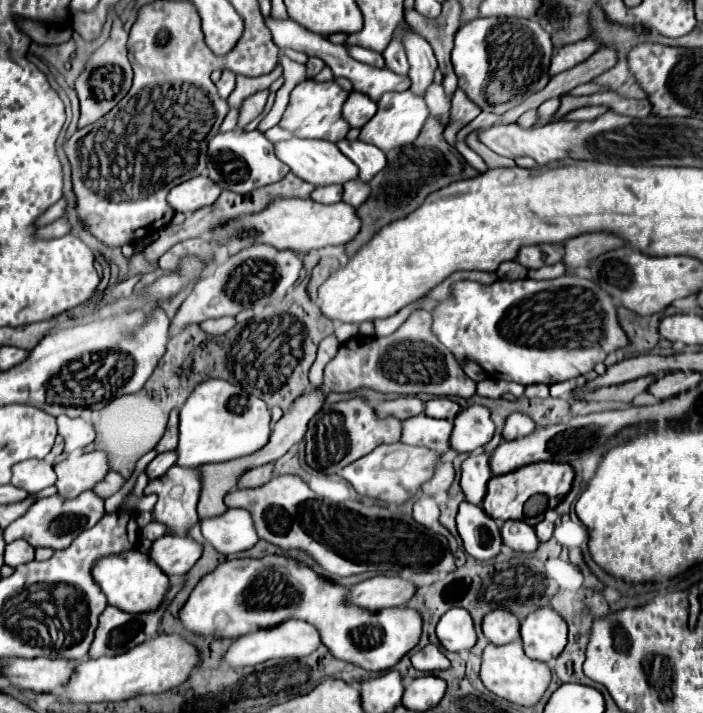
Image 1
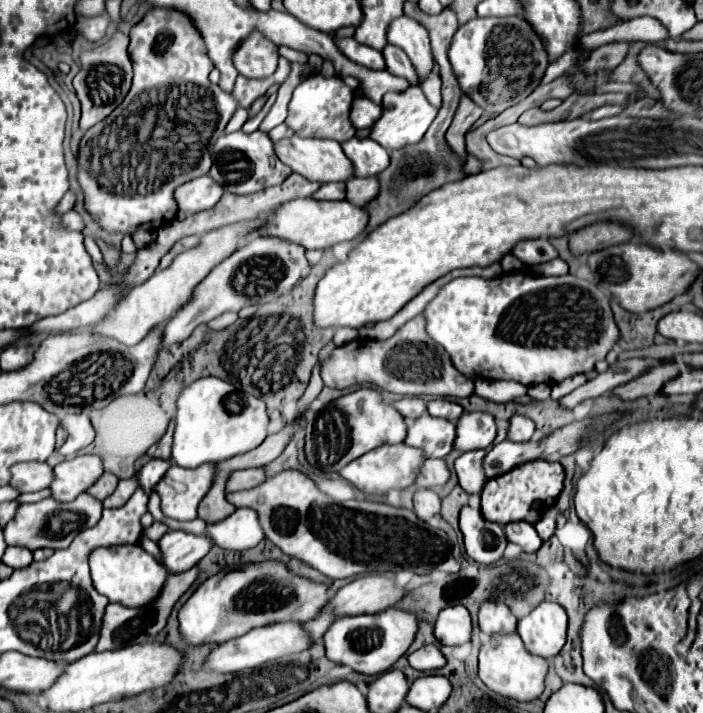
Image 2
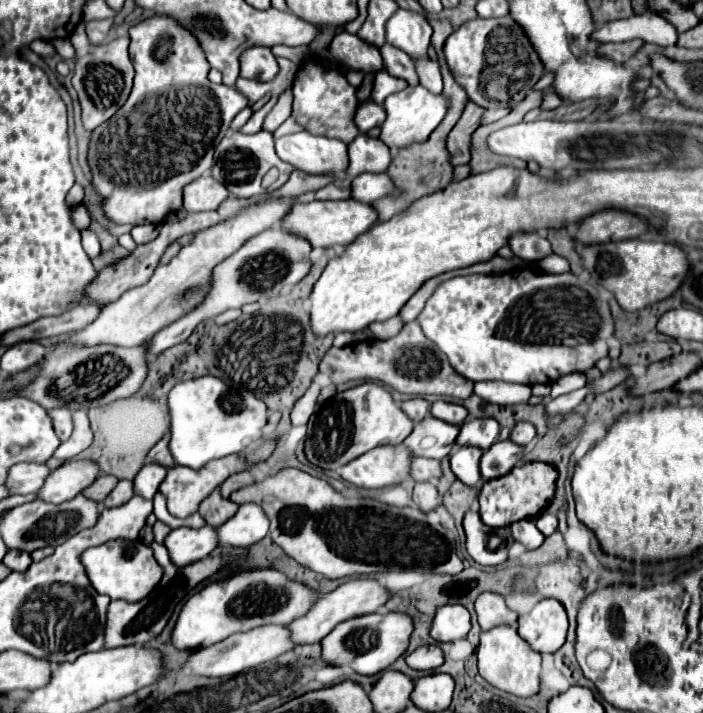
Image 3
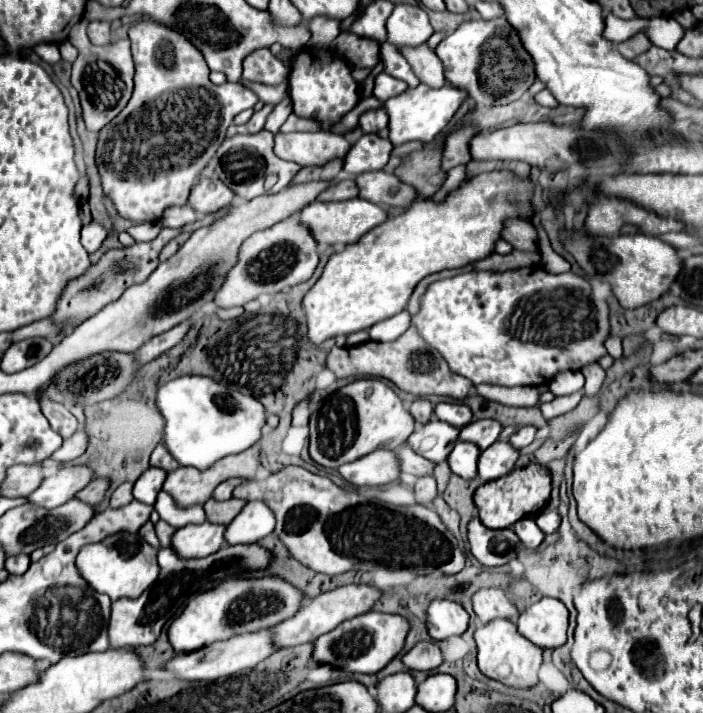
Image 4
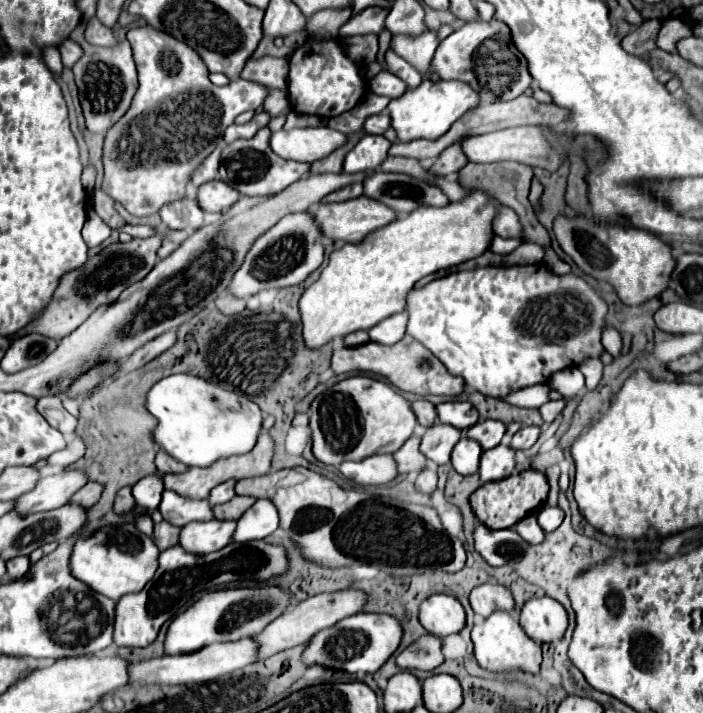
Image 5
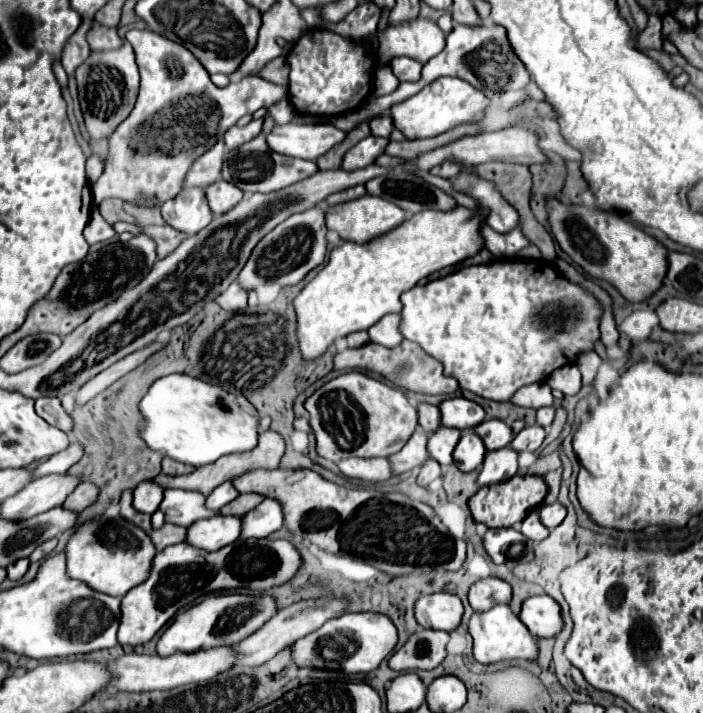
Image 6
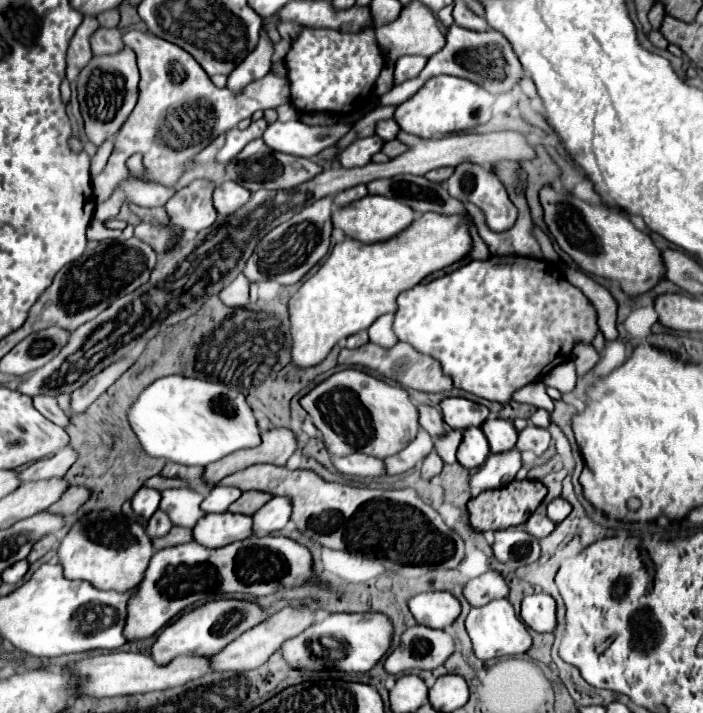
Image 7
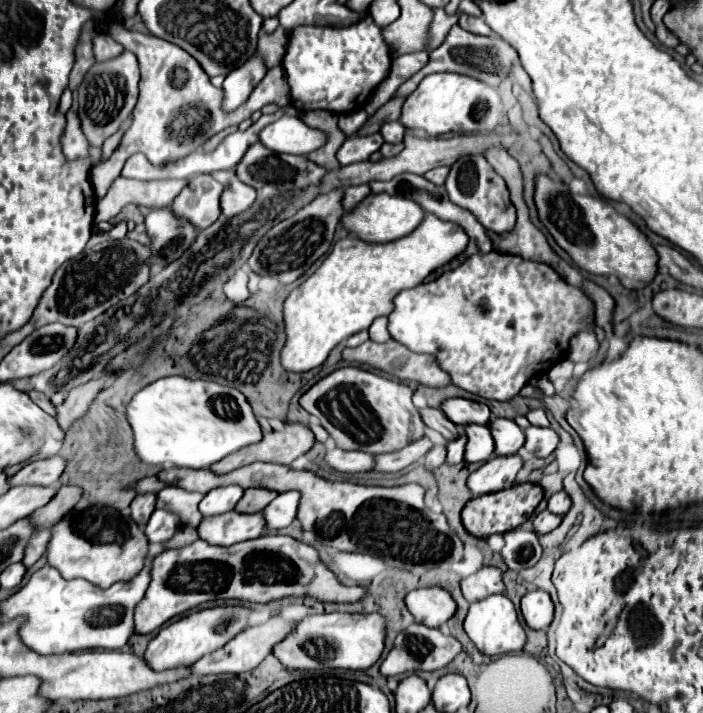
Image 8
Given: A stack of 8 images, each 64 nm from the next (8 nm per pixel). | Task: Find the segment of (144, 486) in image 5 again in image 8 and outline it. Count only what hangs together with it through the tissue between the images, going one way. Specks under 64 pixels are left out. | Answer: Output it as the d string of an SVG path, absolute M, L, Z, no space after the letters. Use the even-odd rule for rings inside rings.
M138 494L132 504L130 504L130 512L134 522L144 528L148 522L148 516L154 512L156 508L156 494Z

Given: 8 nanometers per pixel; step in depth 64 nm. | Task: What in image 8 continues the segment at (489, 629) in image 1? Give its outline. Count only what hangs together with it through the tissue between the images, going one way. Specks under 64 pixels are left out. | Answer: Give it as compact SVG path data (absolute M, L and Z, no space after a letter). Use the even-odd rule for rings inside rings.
M484 566L480 572L462 580L462 594L468 602L484 600L484 596L502 594L504 590L506 588L502 582L502 572L492 566Z

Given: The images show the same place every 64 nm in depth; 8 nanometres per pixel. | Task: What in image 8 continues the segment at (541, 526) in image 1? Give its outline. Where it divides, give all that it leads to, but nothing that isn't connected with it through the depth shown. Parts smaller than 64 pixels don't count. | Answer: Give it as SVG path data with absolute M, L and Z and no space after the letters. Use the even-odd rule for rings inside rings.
M564 490L562 492L556 492L550 500L548 500L548 510L552 514L558 514L558 516L564 516L568 510L570 510L570 498L564 496Z

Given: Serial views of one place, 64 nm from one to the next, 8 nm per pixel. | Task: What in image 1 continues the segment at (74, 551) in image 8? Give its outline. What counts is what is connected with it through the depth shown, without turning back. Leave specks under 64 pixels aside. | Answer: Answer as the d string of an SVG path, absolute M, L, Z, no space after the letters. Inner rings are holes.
M128 550L122 556L108 556L108 558L98 560L92 574L94 574L94 580L100 584L102 592L106 594L108 602L120 608L122 612L132 612L132 614L152 612L160 608L170 588L168 576L156 564L152 564L146 554L138 550Z

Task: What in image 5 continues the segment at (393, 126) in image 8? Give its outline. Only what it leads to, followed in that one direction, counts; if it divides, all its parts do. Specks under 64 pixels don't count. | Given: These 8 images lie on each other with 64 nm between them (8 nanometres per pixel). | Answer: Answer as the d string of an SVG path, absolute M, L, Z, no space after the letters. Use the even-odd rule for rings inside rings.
M386 110L376 116L368 116L368 120L364 122L366 134L384 134L388 126L390 126L390 114Z

